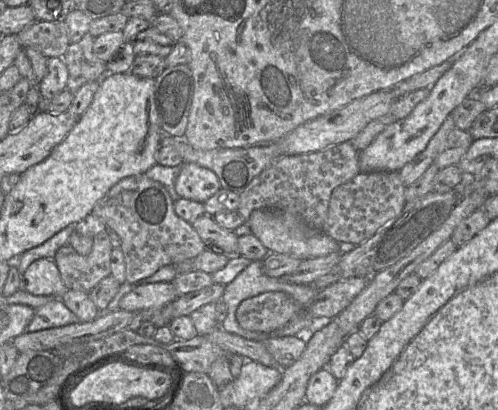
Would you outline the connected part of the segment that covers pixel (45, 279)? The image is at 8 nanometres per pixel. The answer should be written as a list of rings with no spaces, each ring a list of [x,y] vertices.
[[[40,258],[30,264],[21,276],[20,289],[60,299],[67,291],[54,259],[49,258]]]

